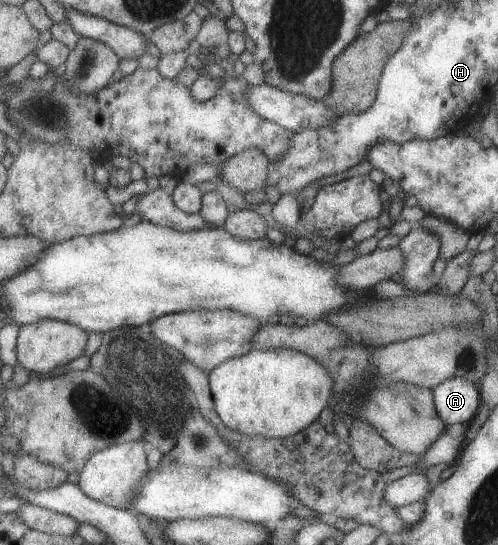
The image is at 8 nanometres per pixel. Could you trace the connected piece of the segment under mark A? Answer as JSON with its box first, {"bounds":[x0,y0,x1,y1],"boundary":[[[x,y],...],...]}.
{"bounds":[432,378,481,426],"boundary":[[[461,378],[443,380],[432,389],[435,413],[447,424],[468,426],[481,405],[478,385]]]}

